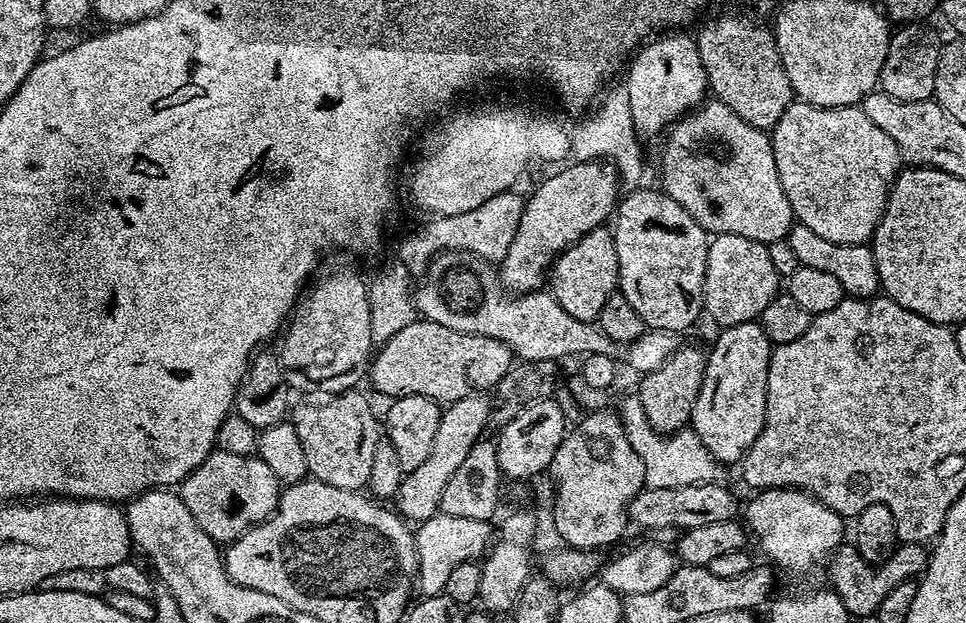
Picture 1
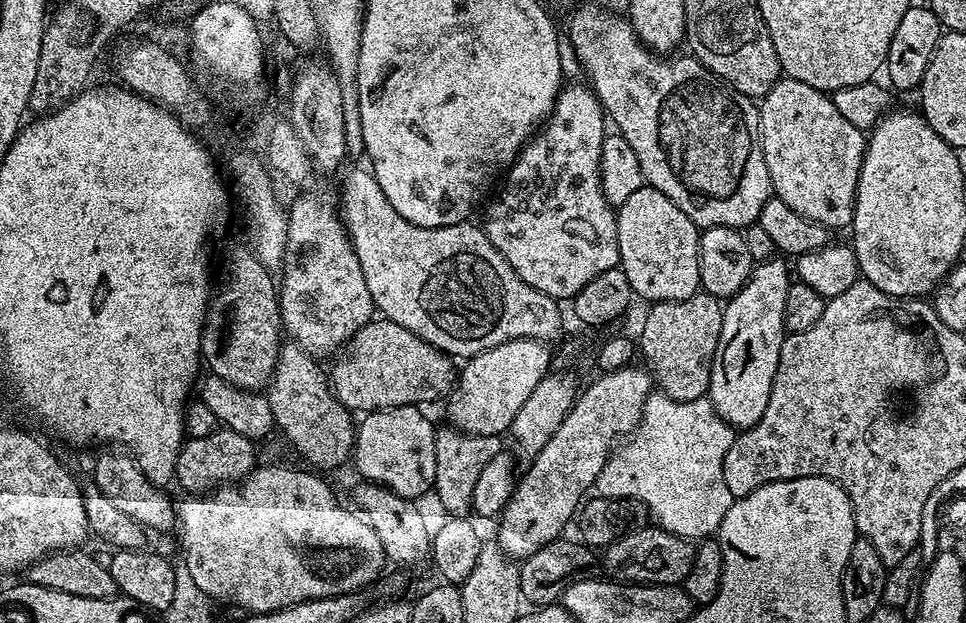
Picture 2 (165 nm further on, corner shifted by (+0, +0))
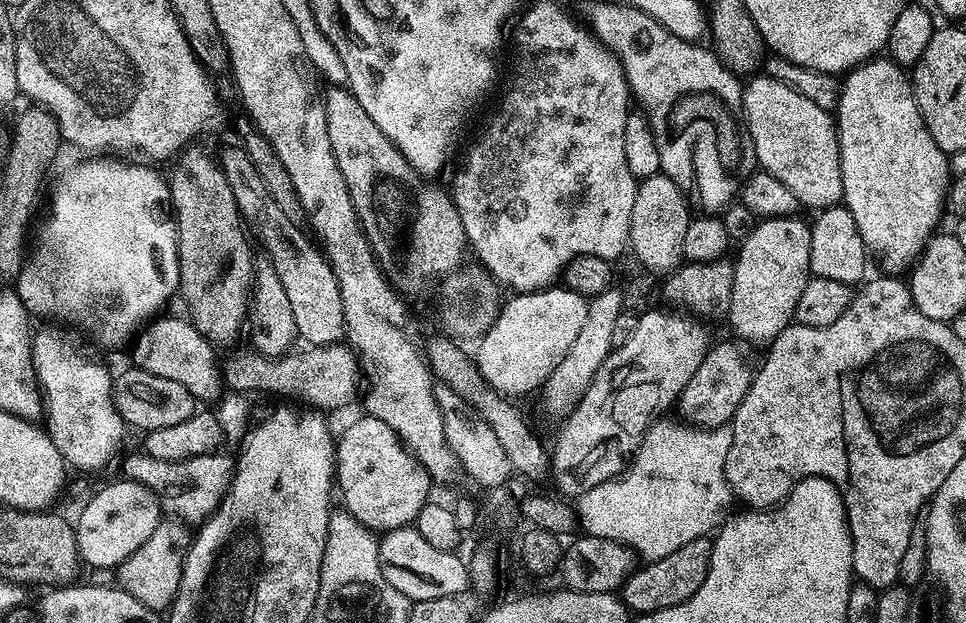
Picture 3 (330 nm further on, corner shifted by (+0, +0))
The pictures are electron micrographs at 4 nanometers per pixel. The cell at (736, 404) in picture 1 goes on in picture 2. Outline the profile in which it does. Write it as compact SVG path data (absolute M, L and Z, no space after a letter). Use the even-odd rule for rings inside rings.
M780 258L759 261L759 263L753 267L752 273L748 275L747 282L738 289L735 294L727 297L726 303L724 304L722 334L718 334L718 350L714 354L714 362L712 363L712 369L710 370L710 386L708 387L706 399L714 406L714 410L717 414L734 430L743 430L750 426L754 426L762 418L762 414L766 414L766 402L770 402L770 390L774 386L774 374L778 370L778 358L780 357L782 342L786 335L784 331L784 307L786 306L786 290L790 283L790 268L789 265L787 268L783 262L785 263L785 261Z

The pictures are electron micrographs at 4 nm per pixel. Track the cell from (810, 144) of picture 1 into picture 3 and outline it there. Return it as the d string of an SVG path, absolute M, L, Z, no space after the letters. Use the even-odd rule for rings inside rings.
M756 74L749 80L752 81L743 85L743 121L754 142L757 165L774 174L805 209L837 207L844 199L844 191L840 139L833 113L822 110L822 106L814 106L806 94L800 94L773 76Z

